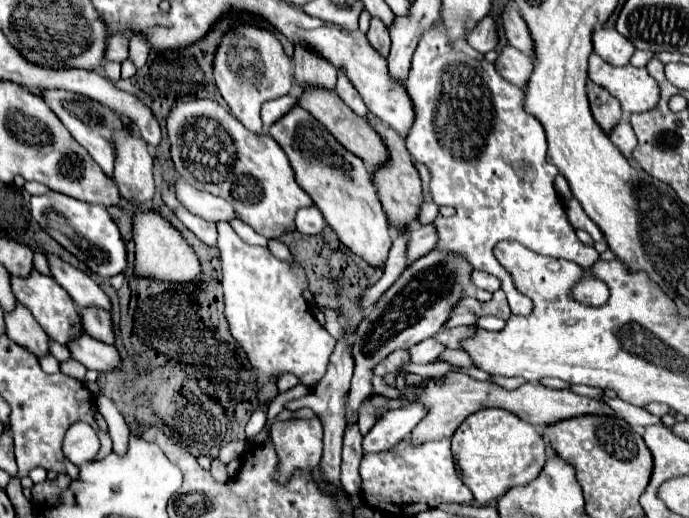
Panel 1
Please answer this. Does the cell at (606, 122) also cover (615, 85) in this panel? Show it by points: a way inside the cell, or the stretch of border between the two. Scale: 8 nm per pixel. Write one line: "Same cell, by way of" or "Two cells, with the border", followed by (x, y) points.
Two cells, with the border (589, 79), (594, 84), (597, 84), (597, 87), (602, 87), (605, 91), (608, 91), (609, 95), (612, 95), (613, 99), (620, 103), (624, 118)

